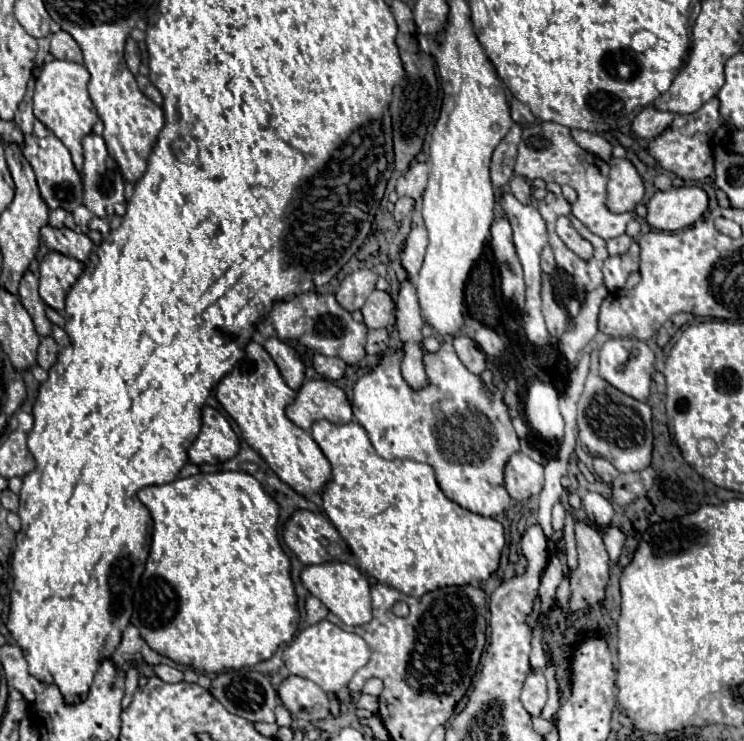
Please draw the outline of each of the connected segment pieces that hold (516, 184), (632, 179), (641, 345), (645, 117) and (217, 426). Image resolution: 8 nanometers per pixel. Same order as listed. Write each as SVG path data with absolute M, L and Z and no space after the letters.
M514 176L510 182L508 182L508 186L510 186L510 192L522 202L522 204L530 204L532 202L532 186L530 186L530 182L524 178L524 176Z
M628 158L610 160L610 180L608 180L608 202L612 212L634 210L644 198L644 182L636 166Z
M612 338L600 348L600 376L620 392L636 400L646 400L650 394L654 360L654 352L648 348L646 342L636 338Z
M646 106L632 122L632 130L636 136L652 140L656 136L660 136L674 120L672 112L664 112L658 110L656 106Z
M212 406L202 408L202 430L188 450L194 464L222 464L238 454L238 438L228 420Z

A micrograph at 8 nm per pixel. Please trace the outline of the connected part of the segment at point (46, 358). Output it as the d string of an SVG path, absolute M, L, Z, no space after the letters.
M52 336L42 338L40 340L40 348L38 348L38 366L44 368L44 370L50 370L58 360L58 352L60 352L60 348L54 342Z

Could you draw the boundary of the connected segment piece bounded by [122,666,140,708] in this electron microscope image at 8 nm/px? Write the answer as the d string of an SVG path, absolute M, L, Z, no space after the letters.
M130 666L128 676L126 676L126 696L124 696L124 700L122 700L122 706L124 706L124 708L130 704L132 694L134 694L134 690L138 688L138 678L140 678L140 672L138 672L134 666Z

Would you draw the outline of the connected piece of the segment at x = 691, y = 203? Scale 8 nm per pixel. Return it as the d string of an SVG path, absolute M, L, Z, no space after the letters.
M680 186L656 192L648 202L646 222L664 232L676 232L694 224L708 208L708 194L700 186Z

